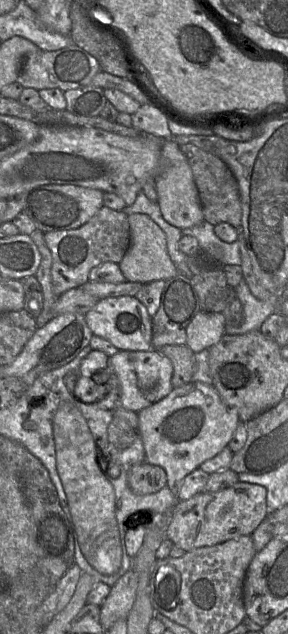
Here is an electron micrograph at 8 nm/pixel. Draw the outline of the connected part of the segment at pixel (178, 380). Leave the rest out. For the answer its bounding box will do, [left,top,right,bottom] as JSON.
[156,344,196,388]

